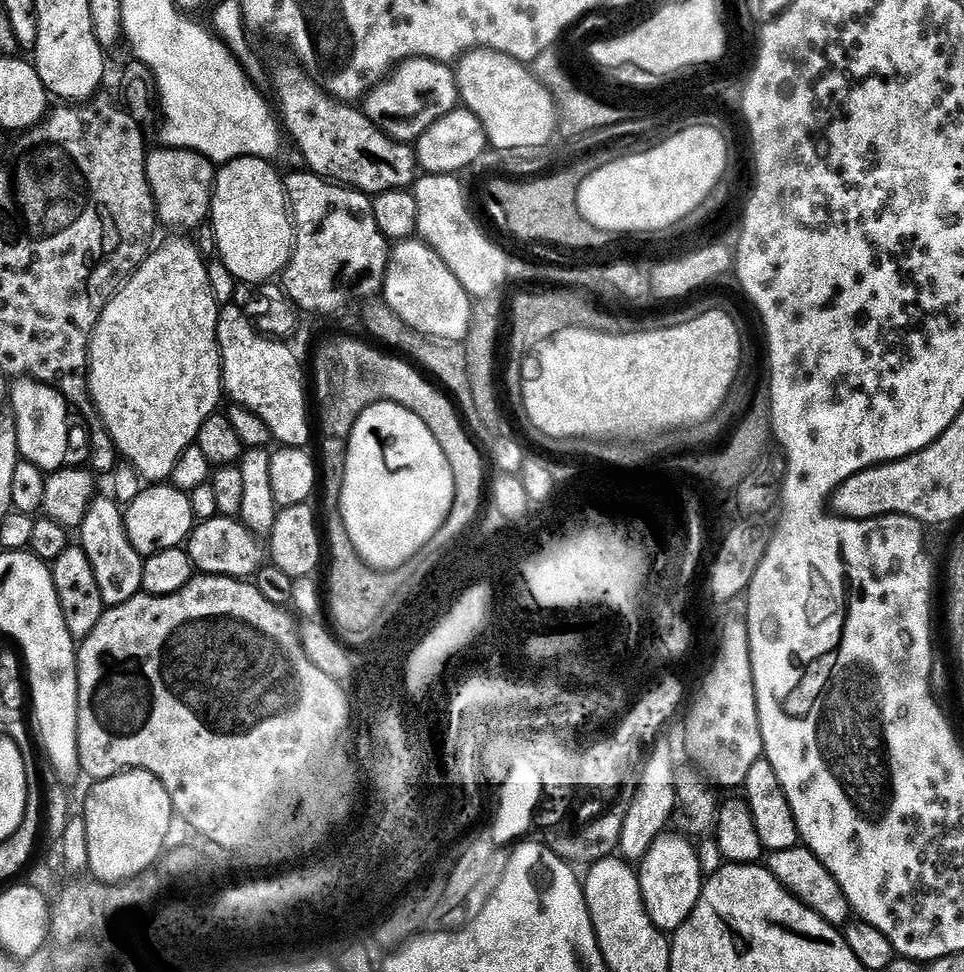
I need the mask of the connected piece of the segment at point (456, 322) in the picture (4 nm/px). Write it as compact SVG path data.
M416 238L399 241L391 249L382 298L411 330L423 337L432 336L448 344L468 339L474 315L473 299L440 255L424 241Z

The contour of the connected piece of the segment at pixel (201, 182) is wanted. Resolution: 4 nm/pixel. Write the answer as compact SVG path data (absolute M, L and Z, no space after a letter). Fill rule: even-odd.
M159 147L151 149L146 162L146 174L152 181L159 223L168 228L196 228L211 217L217 165L200 152L192 152L188 148Z

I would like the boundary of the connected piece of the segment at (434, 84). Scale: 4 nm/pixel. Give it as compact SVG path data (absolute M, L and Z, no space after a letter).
M417 58L399 65L384 83L363 97L362 111L393 140L415 142L427 128L434 126L434 122L457 111L460 103L460 87L456 84L455 71L439 60Z

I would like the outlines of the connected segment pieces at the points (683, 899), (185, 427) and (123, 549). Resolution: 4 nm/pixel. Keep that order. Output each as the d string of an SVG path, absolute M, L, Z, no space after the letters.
M663 834L657 837L638 864L640 893L644 905L654 926L665 934L676 932L682 926L682 922L690 918L705 882L696 848L691 844L693 841L687 835L677 835Z
M168 240L160 249L159 248L160 245L155 250L149 252L148 257L140 263L138 271L128 279L128 283L125 284L124 287L113 296L112 301L104 307L104 313L100 315L98 326L92 331L92 341L88 344L88 389L92 392L92 401L96 403L96 408L100 412L102 419L104 419L105 426L110 430L112 441L116 443L117 453L119 453L121 457L126 456L129 459L127 461L131 464L131 467L135 468L136 471L140 473L141 477L148 482L164 482L171 477L174 466L178 462L178 458L182 458L182 454L187 448L189 448L189 446L197 443L197 436L199 431L202 430L202 424L220 408L218 407L220 404L220 396L222 397L222 393L224 392L224 370L220 366L220 347L218 346L218 318L220 317L221 305L217 304L215 295L212 293L206 259L204 260L203 254L200 253L199 250L188 240Z
M100 494L92 501L86 518L80 524L78 535L79 547L84 549L86 558L90 558L90 566L94 566L94 578L98 578L98 590L102 590L102 598L107 607L113 608L141 595L145 557L134 550L126 534L121 505L111 495Z

